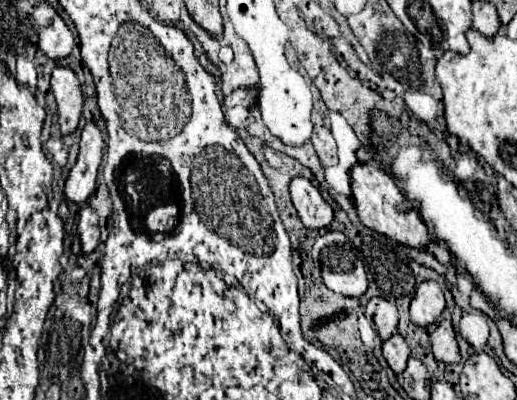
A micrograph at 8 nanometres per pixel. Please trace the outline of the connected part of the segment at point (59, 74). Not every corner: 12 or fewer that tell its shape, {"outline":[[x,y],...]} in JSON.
{"outline":[[55,67],[51,89],[61,133],[81,119],[81,85],[71,67]]}

